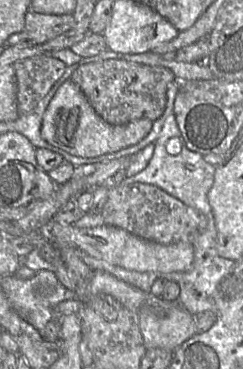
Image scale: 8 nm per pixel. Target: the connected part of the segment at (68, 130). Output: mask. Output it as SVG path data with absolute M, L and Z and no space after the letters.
M69 78L60 85L44 112L40 134L50 145L58 147L71 155L91 158L114 153L137 144L149 134L152 124L153 121L148 119L138 119L120 126L108 124L95 112L77 84Z

